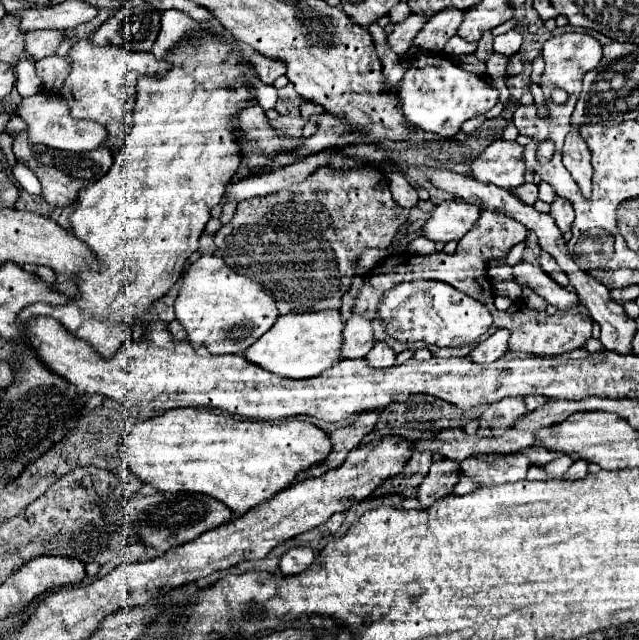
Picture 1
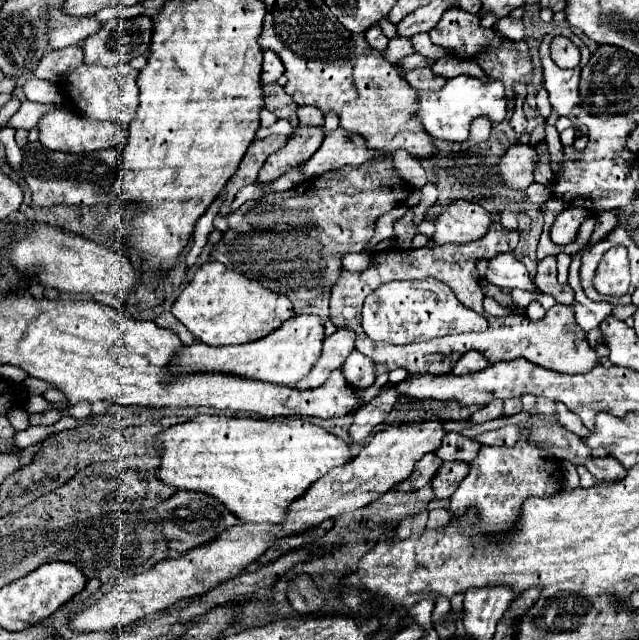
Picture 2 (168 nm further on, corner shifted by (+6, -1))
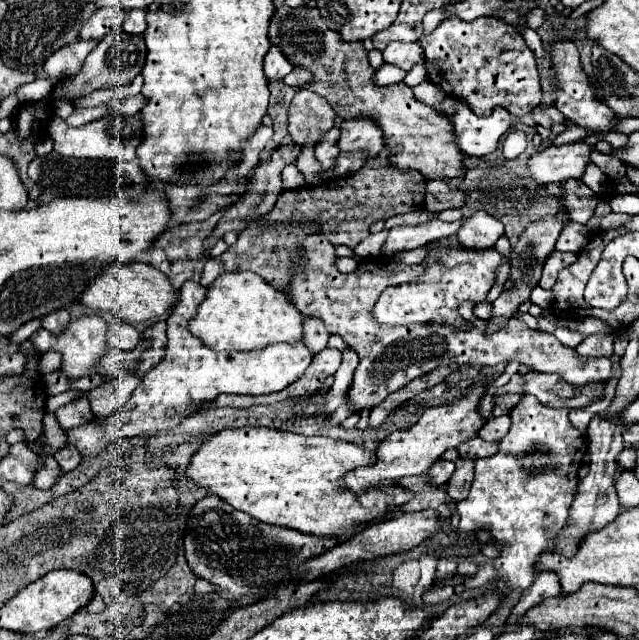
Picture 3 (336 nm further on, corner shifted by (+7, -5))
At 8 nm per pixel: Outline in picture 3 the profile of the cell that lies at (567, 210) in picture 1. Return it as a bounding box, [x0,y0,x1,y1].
[555,220,589,254]

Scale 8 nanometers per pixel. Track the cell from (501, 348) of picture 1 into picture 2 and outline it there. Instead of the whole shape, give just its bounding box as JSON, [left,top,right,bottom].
[452,350,488,376]

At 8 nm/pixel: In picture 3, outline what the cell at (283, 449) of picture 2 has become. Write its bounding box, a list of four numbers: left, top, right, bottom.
[187,426,411,538]

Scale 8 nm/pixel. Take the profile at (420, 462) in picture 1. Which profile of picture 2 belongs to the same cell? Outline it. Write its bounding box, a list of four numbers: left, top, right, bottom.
[396,454,442,492]

